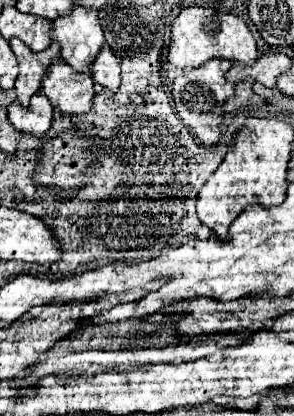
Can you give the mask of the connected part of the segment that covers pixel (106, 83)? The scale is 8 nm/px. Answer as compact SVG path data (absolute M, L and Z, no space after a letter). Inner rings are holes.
M102 48L102 52L96 56L92 64L92 76L94 82L108 88L108 90L118 90L120 86L120 62L118 58L110 52L110 48Z

